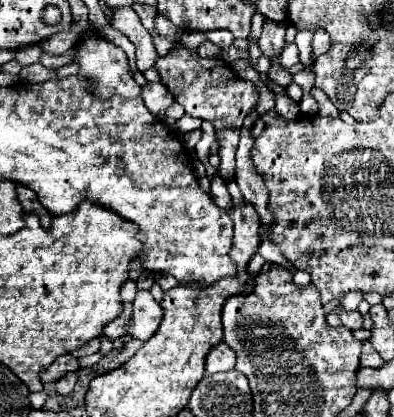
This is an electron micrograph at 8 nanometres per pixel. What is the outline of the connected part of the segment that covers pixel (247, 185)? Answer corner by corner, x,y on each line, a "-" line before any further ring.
252,110
246,116
244,126
240,130
240,144
238,144
238,150
236,150
236,182
240,186
242,196
258,208
258,214
262,216
262,224
270,226
274,222
274,218
266,208
268,206
268,190
266,190
264,180
256,172
254,162
250,158
250,152
254,148
254,136
252,136
250,128
254,126
256,120
258,120
258,112

